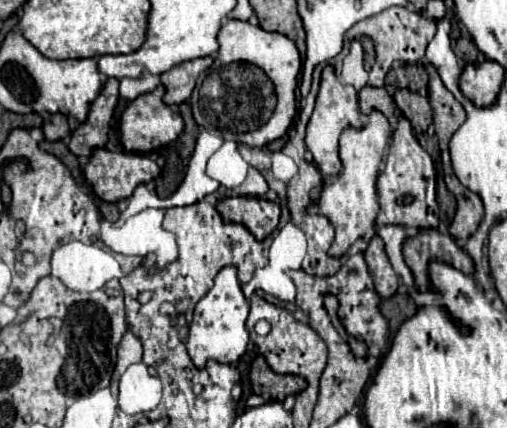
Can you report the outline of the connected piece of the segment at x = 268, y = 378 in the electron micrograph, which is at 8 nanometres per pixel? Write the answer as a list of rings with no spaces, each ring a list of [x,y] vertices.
[[[258,356],[250,370],[250,382],[254,394],[260,394],[264,400],[282,400],[288,394],[298,394],[306,388],[306,380],[294,374],[276,374],[270,370],[266,360]]]

